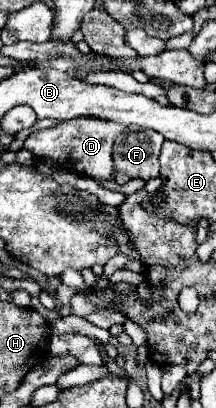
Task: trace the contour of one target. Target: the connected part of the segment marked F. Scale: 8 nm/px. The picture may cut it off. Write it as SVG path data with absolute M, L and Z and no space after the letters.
M125 128L119 134L119 140L115 140L115 168L119 168L119 176L115 176L115 180L119 184L125 184L131 178L151 180L159 176L159 152L163 140L165 140L163 136L147 128Z

